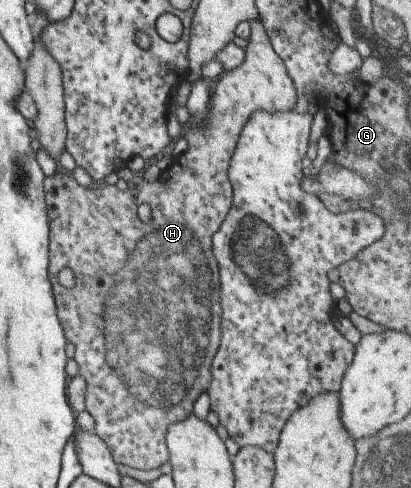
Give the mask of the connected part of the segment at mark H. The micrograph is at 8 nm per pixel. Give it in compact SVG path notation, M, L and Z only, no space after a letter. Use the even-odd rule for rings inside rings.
M259 19L251 20L249 23L250 34L247 39L245 59L238 66L233 66L232 70L220 74L213 81L211 99L209 100L209 110L205 124L198 129L193 125L180 142L176 154L169 161L168 168L160 174L160 179L154 183L147 183L141 177L137 177L134 188L126 187L122 191L122 196L134 196L130 198L132 204L146 204L150 206L153 221L151 224L144 224L140 220L112 220L112 216L120 214L116 212L116 204L112 202L112 192L118 190L116 185L97 186L93 189L82 187L74 181L69 172L62 169L55 170L50 176L45 176L43 180L43 191L45 192L45 205L47 206L47 221L49 224L49 256L48 272L51 289L56 305L56 314L63 328L65 340L74 346L73 360L78 366L77 374L86 383L85 388L85 411L92 416L94 421L94 434L101 438L111 452L113 461L116 464L124 464L140 470L158 468L160 464L168 460L167 446L165 445L165 432L171 422L182 420L192 414L192 404L196 398L206 392L210 382L209 364L213 354L216 352L221 337L219 318L221 308L219 305L219 274L217 262L211 251L211 236L218 230L224 215L228 212L231 205L231 184L227 177L228 163L231 154L234 152L236 141L238 140L243 124L254 111L268 111L277 113L280 111L293 110L296 100L296 91L286 72L282 59L274 52L270 41L267 39L266 31ZM59 270L70 270L70 274L76 275L75 283L71 288L63 288L56 279Z

